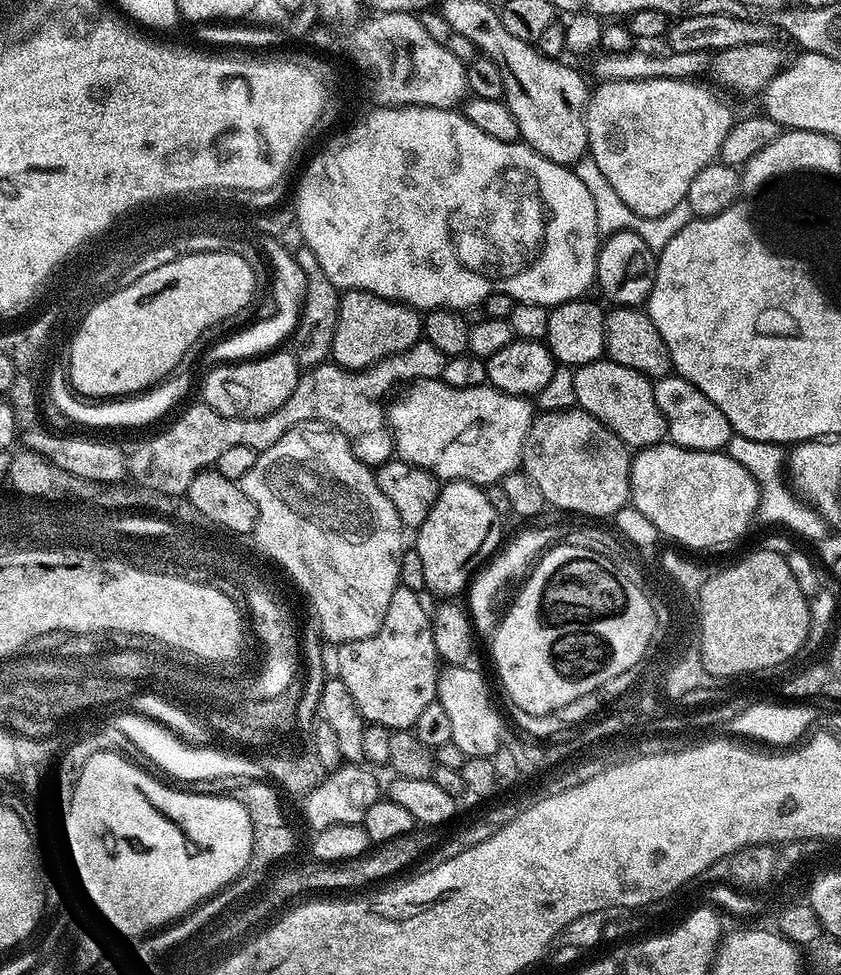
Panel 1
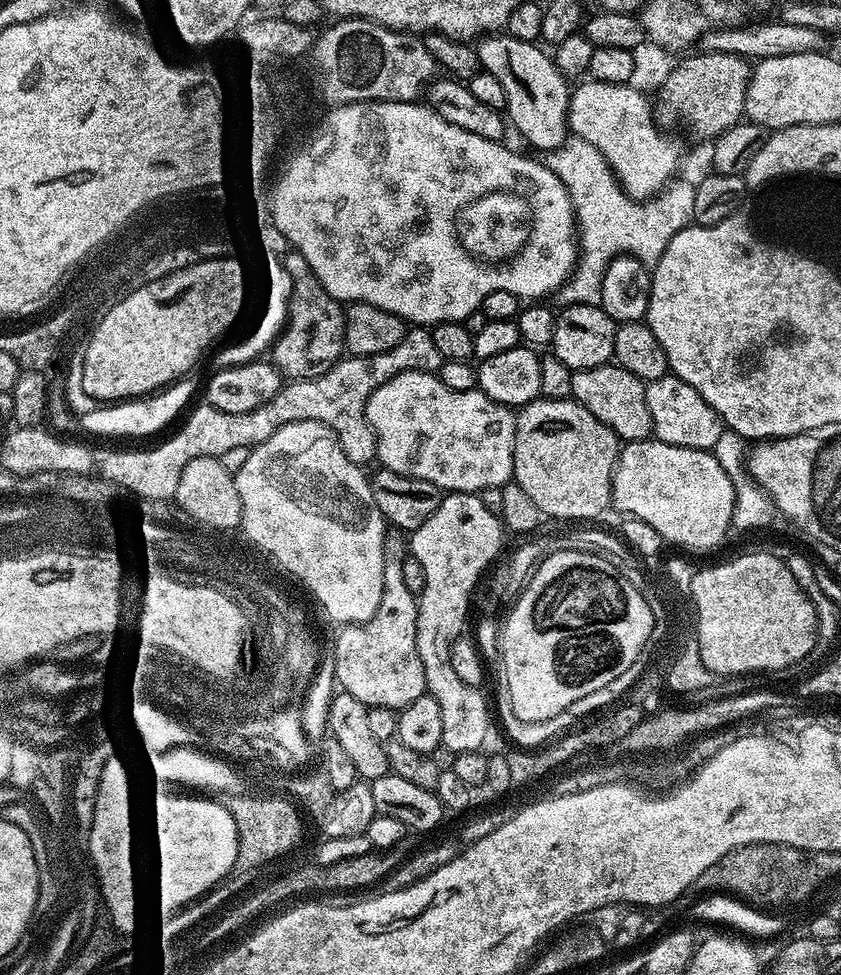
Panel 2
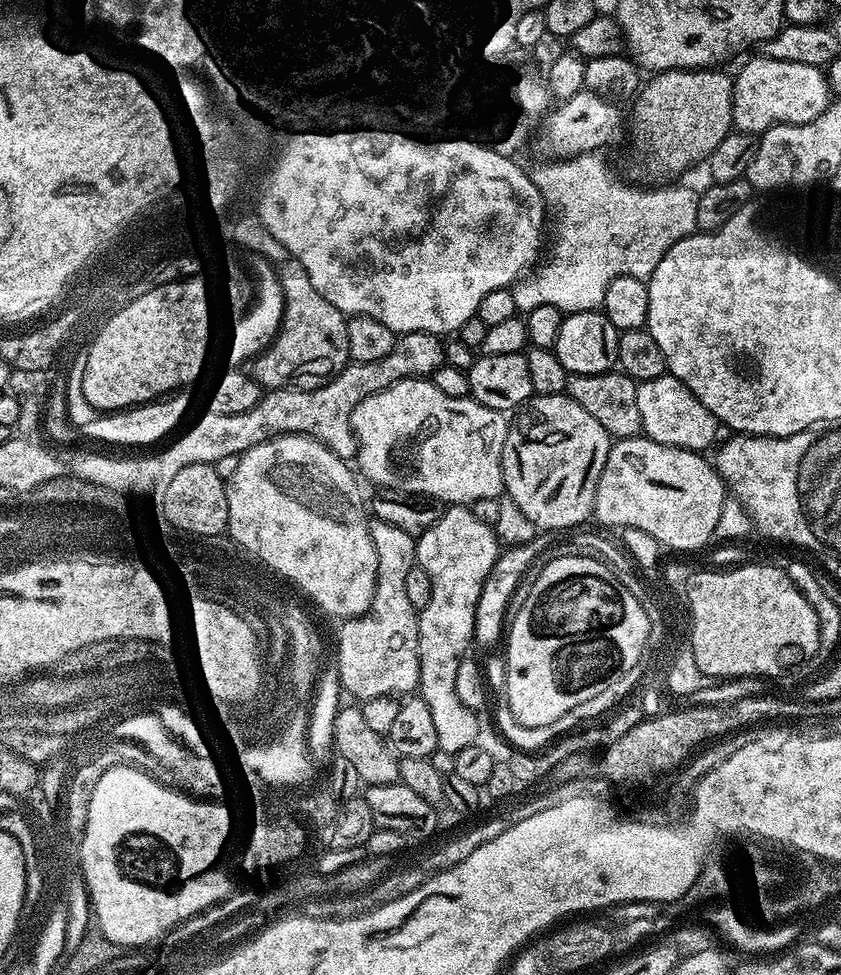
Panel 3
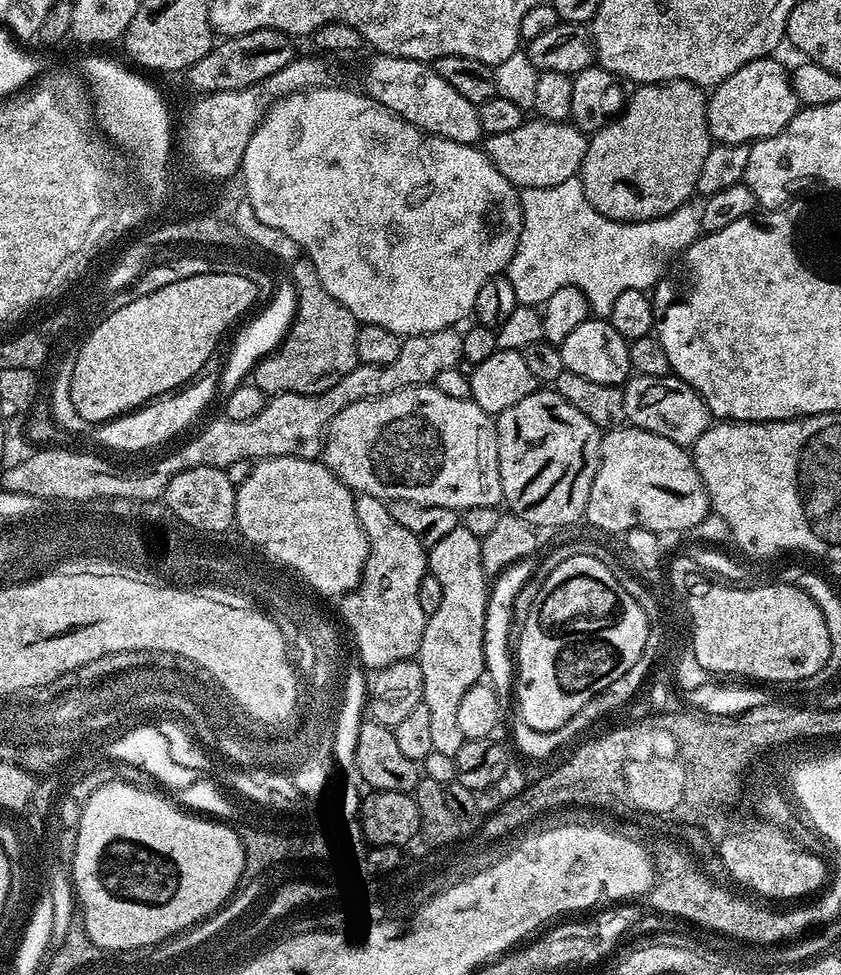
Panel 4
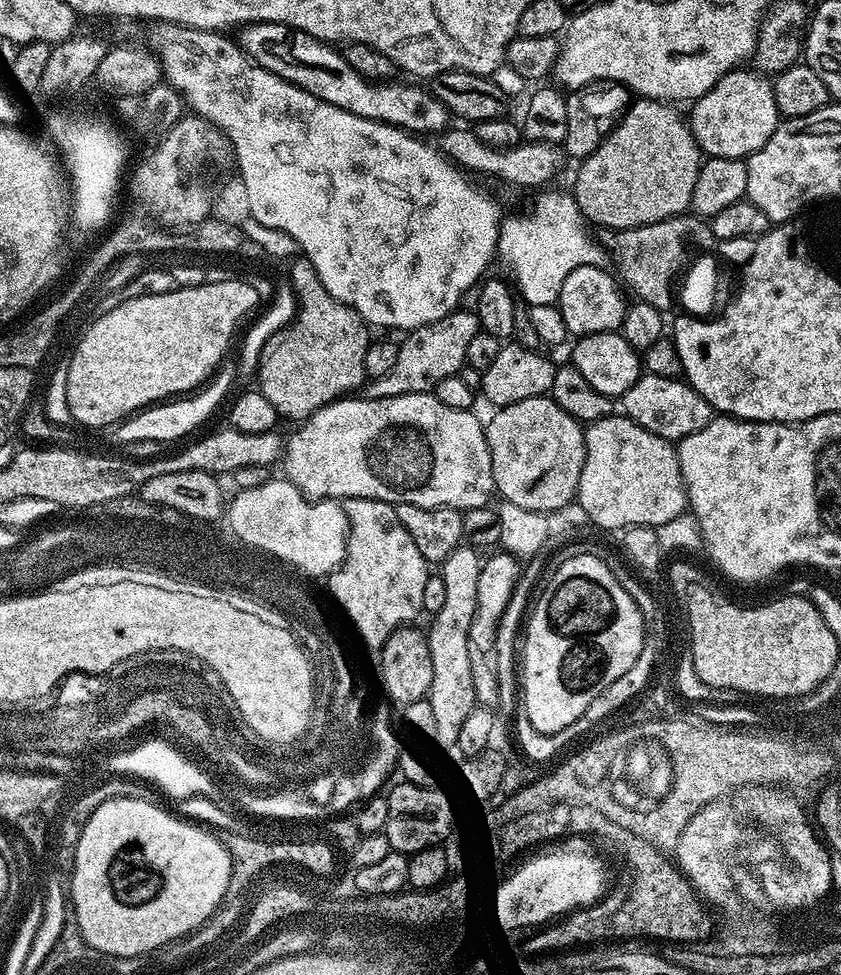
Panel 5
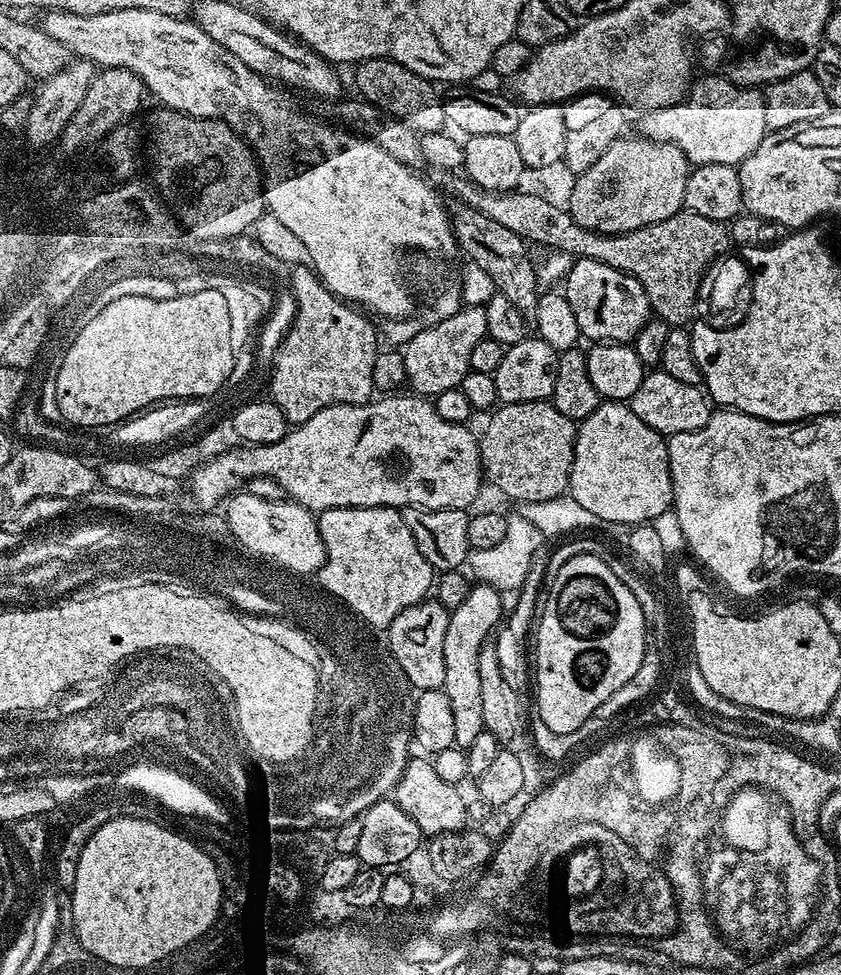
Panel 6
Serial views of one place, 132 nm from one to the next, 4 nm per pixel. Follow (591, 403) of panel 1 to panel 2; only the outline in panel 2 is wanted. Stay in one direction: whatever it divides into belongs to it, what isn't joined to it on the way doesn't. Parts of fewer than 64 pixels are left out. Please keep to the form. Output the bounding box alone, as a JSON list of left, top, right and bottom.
[571,362,653,441]

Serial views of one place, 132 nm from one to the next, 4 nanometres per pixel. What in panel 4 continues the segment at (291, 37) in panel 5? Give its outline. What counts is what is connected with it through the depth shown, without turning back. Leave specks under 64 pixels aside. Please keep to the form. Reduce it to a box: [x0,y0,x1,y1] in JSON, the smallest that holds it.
[362,54,485,146]

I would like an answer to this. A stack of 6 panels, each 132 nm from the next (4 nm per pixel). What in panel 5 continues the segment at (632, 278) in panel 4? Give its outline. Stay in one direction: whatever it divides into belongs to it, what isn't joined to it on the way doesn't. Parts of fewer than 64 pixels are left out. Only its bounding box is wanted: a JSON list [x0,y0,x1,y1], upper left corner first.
[496,190,610,306]

